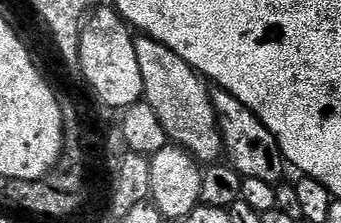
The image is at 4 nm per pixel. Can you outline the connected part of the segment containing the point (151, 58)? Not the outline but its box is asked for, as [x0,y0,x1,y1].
[134,34,224,164]

